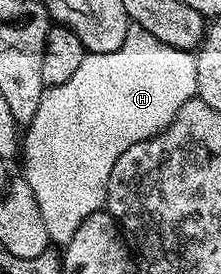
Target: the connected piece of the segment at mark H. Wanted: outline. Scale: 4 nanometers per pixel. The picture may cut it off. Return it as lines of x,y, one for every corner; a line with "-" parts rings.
131,25
128,36
124,36
124,44
120,44
116,52
87,53
86,58
80,60
80,68
76,68
72,80
43,89
40,108
36,108
36,116
32,116
24,130
20,163
26,173
24,180
28,188
32,188
32,196
36,196
36,204
40,204
44,228
48,228
48,236
55,247
68,245
76,228
80,228
88,216
105,207
108,176
112,176
116,160
120,160
132,144
154,138
168,128
176,112
195,98
198,93
197,63
197,57
191,51
172,48
156,40
152,32

